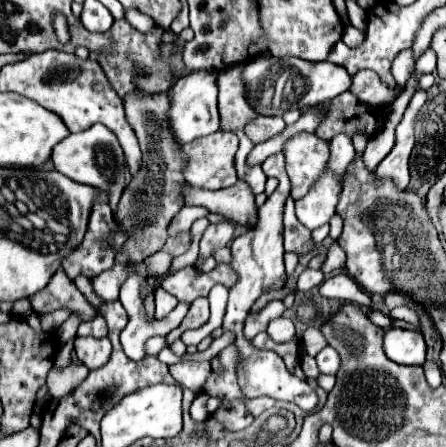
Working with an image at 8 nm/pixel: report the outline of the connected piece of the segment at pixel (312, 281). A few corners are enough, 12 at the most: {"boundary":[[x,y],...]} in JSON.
{"boundary":[[304,269],[298,277],[298,291],[308,293],[324,281],[318,269]]}

